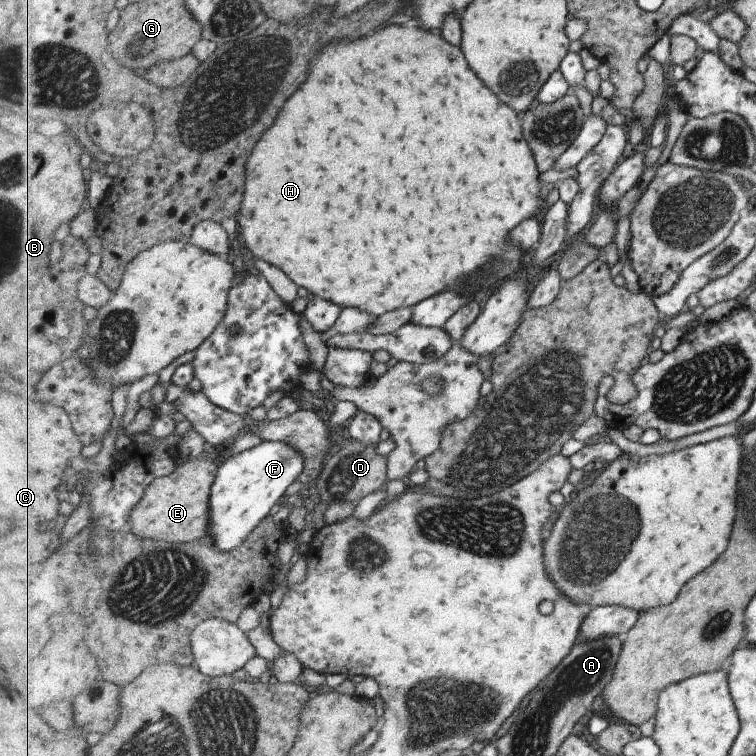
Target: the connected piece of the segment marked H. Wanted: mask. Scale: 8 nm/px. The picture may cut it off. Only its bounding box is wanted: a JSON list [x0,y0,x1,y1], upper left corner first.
[237,26,546,317]

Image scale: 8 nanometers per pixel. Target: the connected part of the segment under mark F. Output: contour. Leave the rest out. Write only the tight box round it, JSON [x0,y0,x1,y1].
[210,442,307,551]

